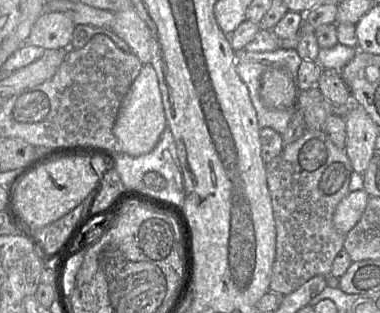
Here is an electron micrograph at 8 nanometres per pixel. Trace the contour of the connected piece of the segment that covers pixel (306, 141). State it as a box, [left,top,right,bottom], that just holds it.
[265,129,354,296]

